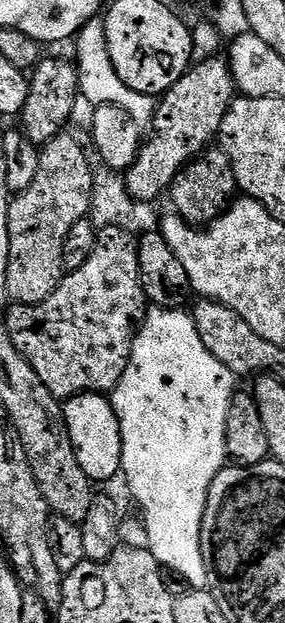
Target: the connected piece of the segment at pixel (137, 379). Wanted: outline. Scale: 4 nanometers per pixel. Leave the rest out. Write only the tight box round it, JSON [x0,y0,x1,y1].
[111,307,235,590]

